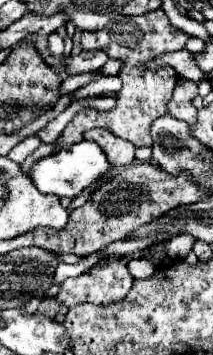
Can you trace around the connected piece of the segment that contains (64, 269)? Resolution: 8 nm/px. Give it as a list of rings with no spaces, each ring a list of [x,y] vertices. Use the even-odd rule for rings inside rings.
[[[98,250],[92,255],[86,257],[83,261],[75,264],[67,264],[60,262],[54,271],[54,282],[56,284],[62,283],[67,278],[75,278],[85,273],[88,269],[95,266],[99,260],[102,260],[109,255],[103,250]]]

